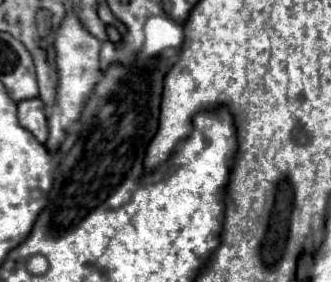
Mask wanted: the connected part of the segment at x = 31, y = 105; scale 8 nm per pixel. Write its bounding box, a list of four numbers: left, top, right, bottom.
[17,97,49,143]

